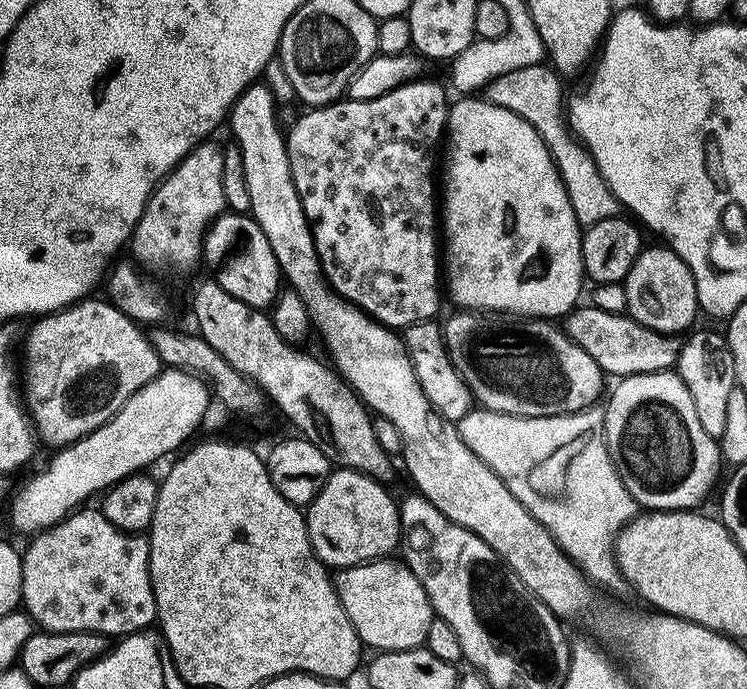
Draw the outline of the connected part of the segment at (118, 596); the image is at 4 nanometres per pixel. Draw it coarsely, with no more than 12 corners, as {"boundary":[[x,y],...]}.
{"boundary":[[88,506],[22,556],[37,629],[157,623],[152,541]]}

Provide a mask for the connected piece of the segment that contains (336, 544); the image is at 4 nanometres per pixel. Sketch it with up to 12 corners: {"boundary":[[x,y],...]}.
{"boundary":[[336,470],[307,509],[329,569],[401,547],[400,505],[381,481]]}

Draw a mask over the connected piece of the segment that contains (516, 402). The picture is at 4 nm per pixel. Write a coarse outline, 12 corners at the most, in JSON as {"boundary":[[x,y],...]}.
{"boundary":[[460,310],[444,345],[473,401],[548,420],[606,374],[559,323]]}

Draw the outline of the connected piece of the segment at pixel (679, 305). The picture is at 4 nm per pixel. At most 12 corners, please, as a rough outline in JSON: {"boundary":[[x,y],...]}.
{"boundary":[[667,246],[643,249],[627,313],[668,336],[700,316],[693,272]]}

